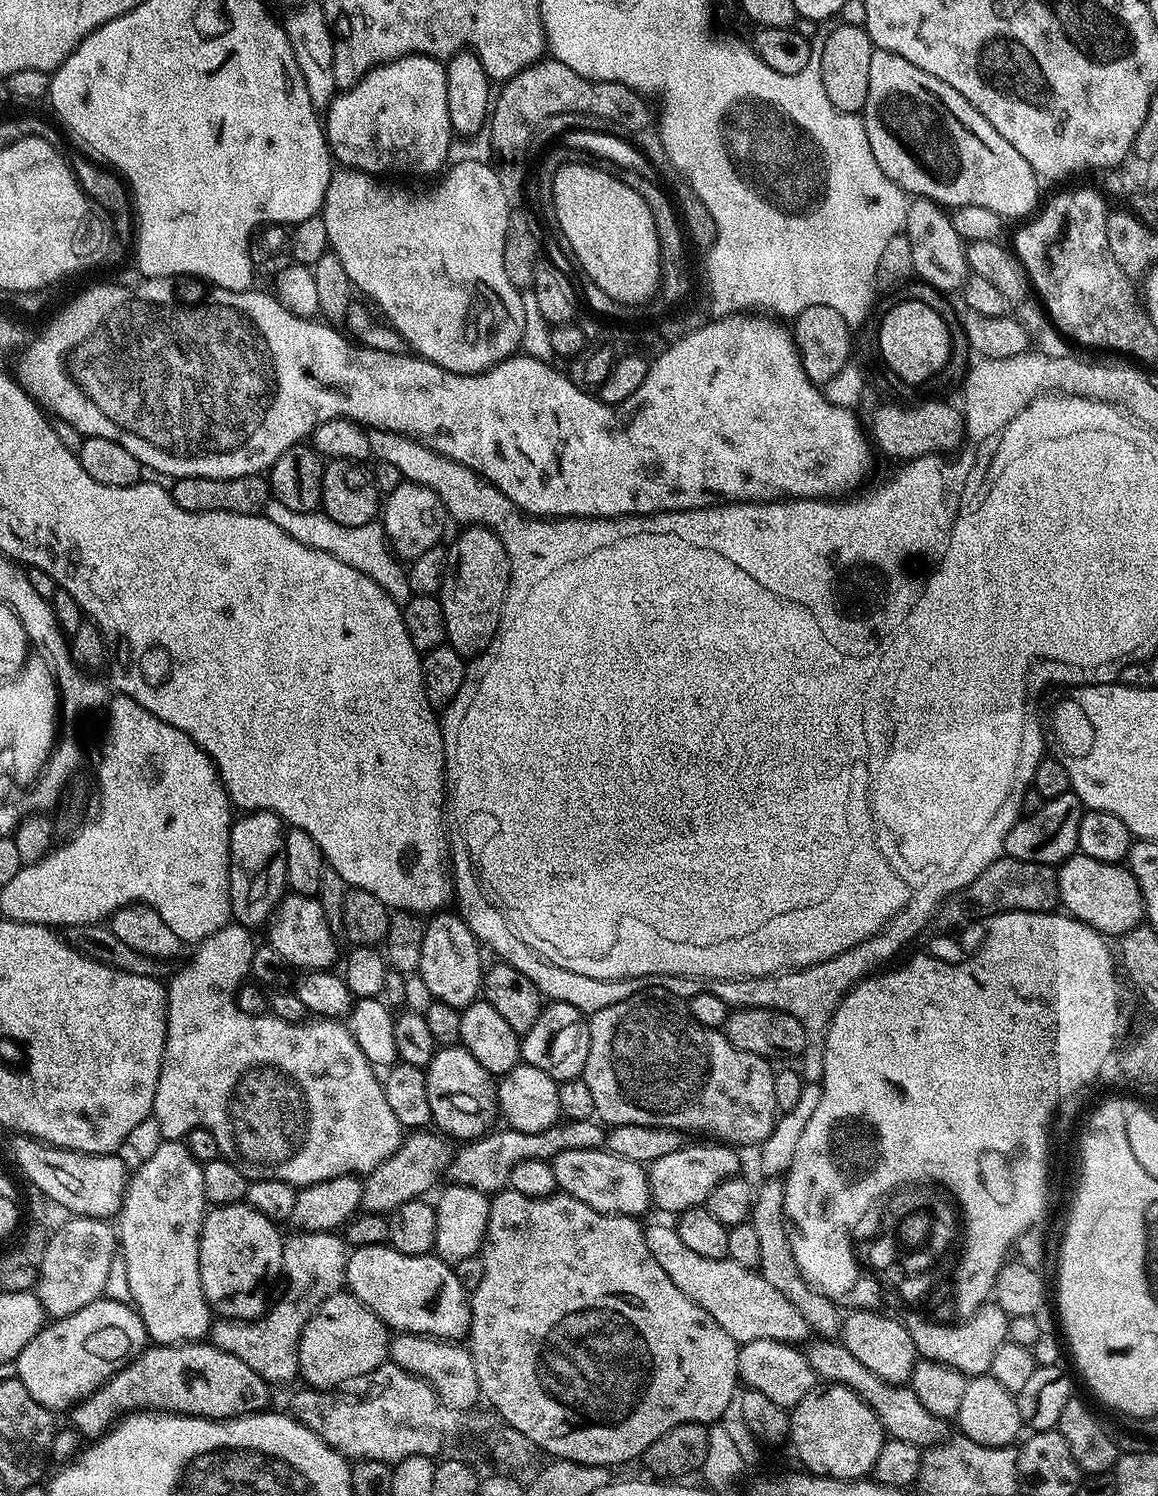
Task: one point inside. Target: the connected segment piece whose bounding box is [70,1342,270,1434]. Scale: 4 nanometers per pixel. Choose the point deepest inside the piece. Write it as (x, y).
(198, 1379)

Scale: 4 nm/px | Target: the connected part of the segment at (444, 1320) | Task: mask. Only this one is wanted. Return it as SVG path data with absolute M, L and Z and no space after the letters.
M387 1243L353 1247L348 1253L346 1288L380 1317L383 1324L400 1334L460 1342L472 1327L469 1293L458 1282L455 1267L435 1254L402 1254Z

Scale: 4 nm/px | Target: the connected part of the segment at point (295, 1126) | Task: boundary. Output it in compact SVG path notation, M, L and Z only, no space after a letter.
M229 922L219 928L214 934L199 941L195 945L196 953L177 970L172 981L167 981L168 1013L166 1014L166 1046L162 1054L162 1066L158 1074L158 1090L154 1090L154 1106L152 1116L160 1127L161 1137L164 1140L180 1140L187 1137L193 1128L204 1128L214 1134L214 1142L218 1144L220 1156L233 1165L239 1166L245 1173L255 1174L261 1180L281 1180L293 1186L317 1184L323 1180L333 1180L339 1176L353 1174L367 1174L386 1162L402 1143L402 1129L398 1118L394 1118L394 1110L384 1097L384 1086L377 1069L369 1064L362 1054L360 1047L354 1042L352 1032L347 1023L336 1018L312 1018L309 1024L293 1022L282 1016L261 1014L252 1016L244 1012L236 1004L236 994L242 985L249 979L252 967L252 953L254 941L253 933L244 925Z

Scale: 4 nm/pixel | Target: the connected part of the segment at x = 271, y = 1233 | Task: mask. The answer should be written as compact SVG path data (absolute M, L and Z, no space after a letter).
M242 1202L221 1204L207 1209L204 1224L200 1227L198 1266L204 1297L217 1317L230 1320L258 1320L268 1311L268 1291L272 1288L272 1279L276 1275L279 1277L284 1267L285 1241L280 1240L280 1232L276 1228L279 1228L277 1221L254 1211Z

